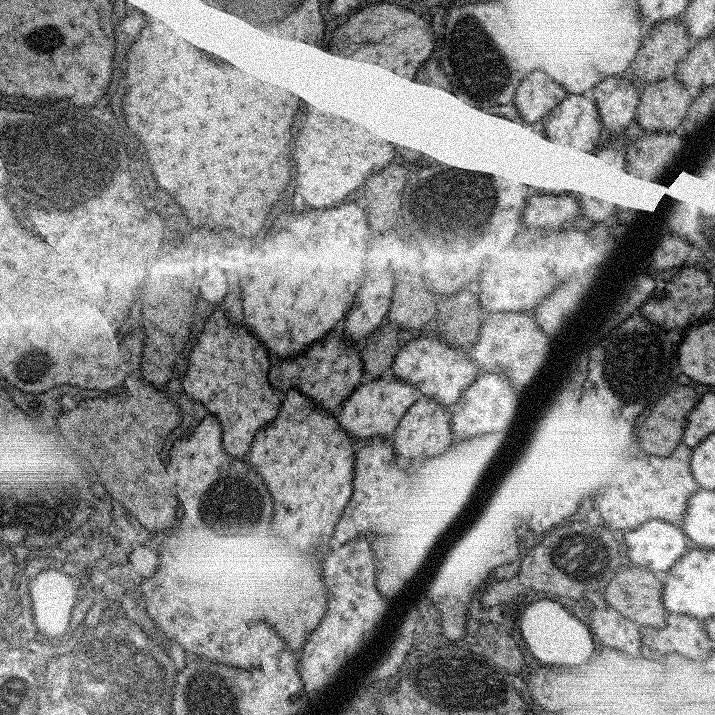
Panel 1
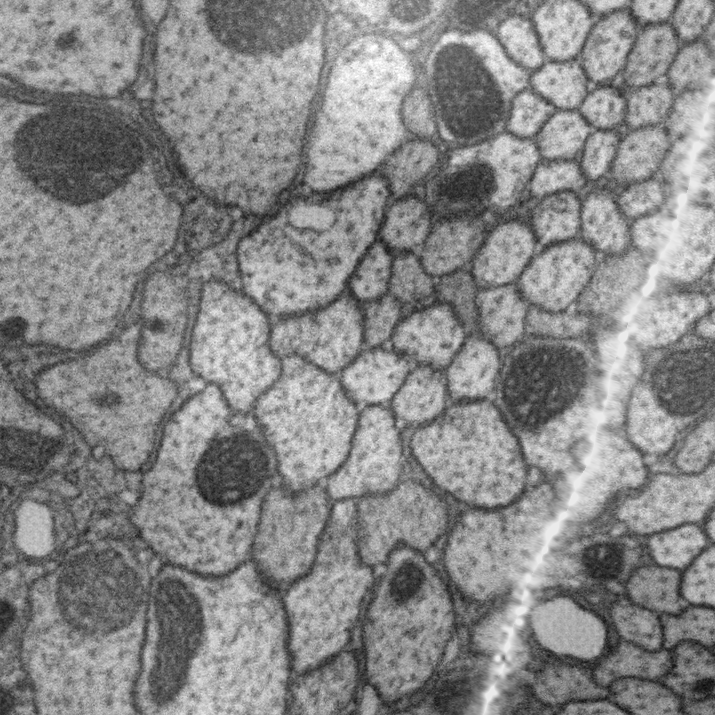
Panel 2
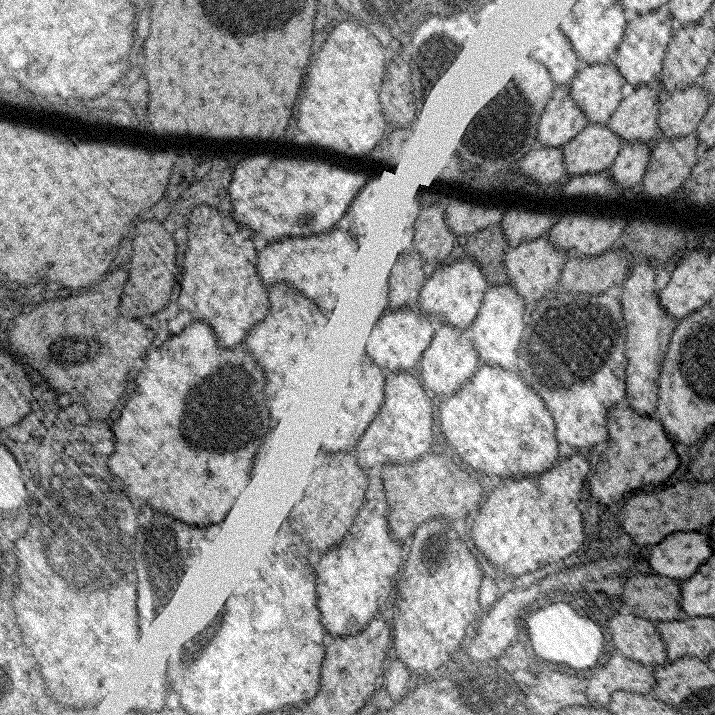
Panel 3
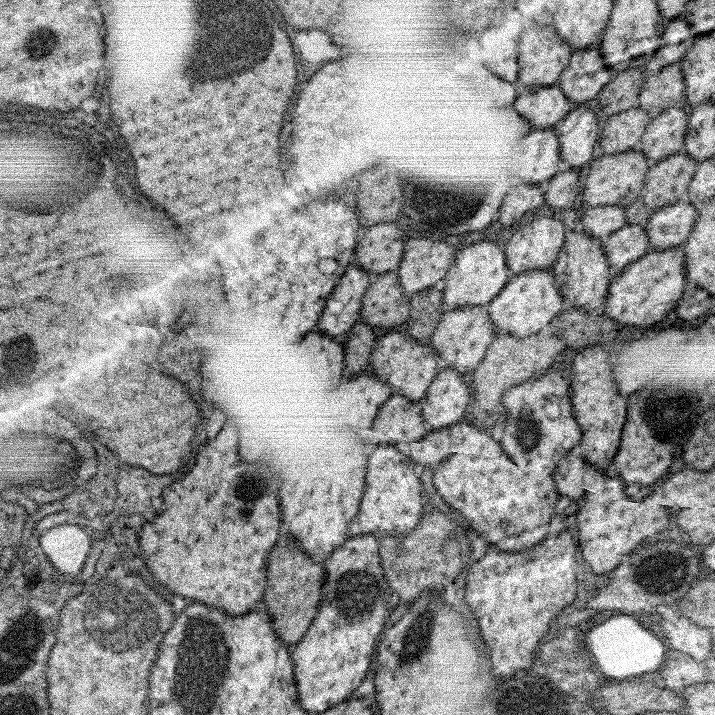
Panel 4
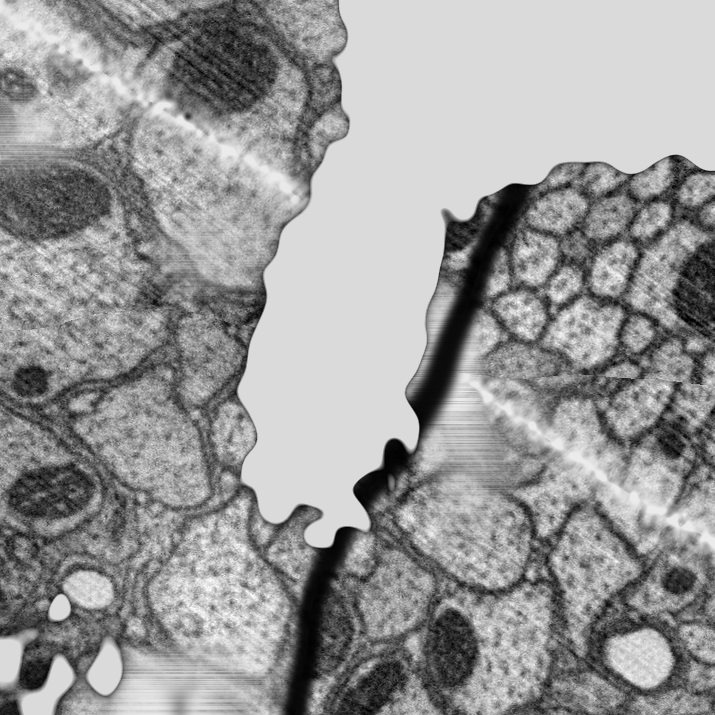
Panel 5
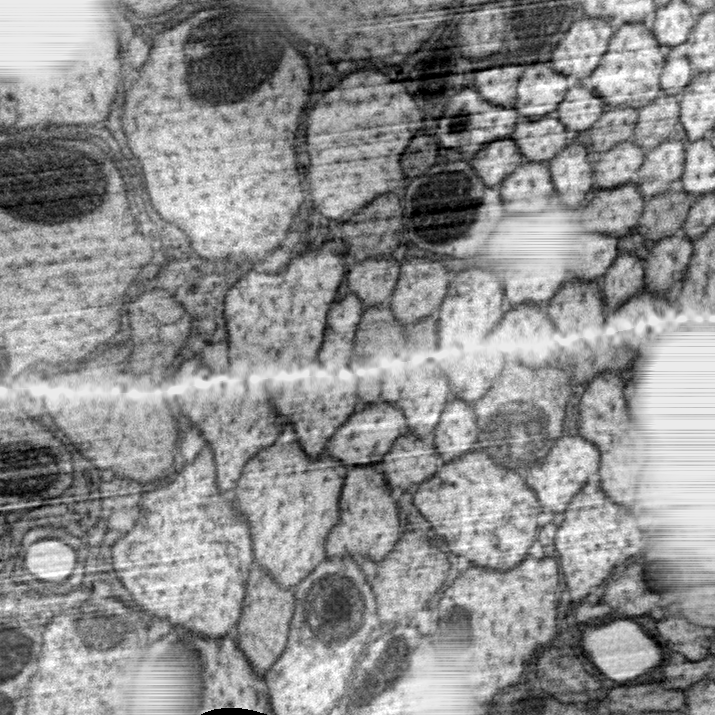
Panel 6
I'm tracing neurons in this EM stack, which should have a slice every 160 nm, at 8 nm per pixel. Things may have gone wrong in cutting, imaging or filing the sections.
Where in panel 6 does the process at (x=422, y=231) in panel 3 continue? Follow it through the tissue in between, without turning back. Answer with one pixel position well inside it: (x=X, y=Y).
(x=380, y=336)

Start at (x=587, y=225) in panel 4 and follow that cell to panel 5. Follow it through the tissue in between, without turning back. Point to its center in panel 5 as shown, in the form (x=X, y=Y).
(x=535, y=256)

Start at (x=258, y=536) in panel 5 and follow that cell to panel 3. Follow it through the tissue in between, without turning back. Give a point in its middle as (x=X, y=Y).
(x=220, y=285)

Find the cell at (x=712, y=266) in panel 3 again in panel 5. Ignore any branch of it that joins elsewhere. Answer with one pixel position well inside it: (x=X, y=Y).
(x=638, y=407)

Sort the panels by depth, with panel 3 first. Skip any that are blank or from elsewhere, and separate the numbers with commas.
3, 2, 1, 4, 6, 5

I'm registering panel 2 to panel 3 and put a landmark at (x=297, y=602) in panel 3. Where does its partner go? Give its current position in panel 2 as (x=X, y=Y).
(x=272, y=607)

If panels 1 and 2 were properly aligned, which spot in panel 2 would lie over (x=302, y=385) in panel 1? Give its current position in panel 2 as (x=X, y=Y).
(x=298, y=372)

